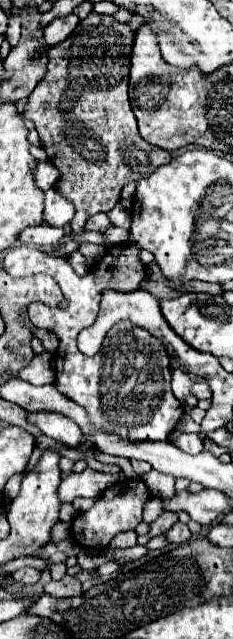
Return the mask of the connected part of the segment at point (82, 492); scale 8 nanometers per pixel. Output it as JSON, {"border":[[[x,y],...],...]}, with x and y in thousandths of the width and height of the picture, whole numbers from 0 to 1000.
{"border":[[[373,731],[348,740],[305,740],[253,759],[262,787],[305,787],[330,778],[425,778],[459,762],[485,759],[502,746],[476,740],[433,740]]]}

